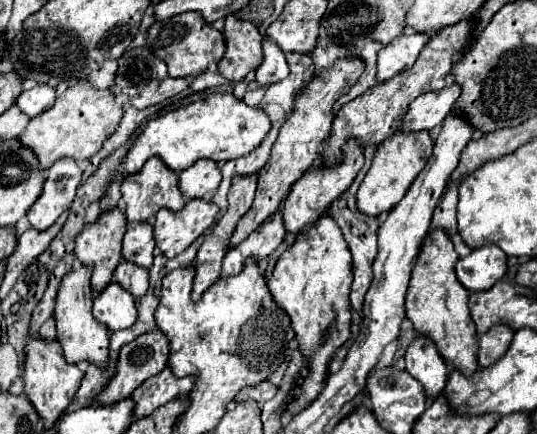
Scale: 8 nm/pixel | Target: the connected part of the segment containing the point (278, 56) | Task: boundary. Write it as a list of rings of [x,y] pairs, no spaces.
[[[264,40],[264,62],[256,70],[256,82],[260,86],[266,86],[266,84],[280,82],[288,74],[290,70],[284,52],[272,40]]]

